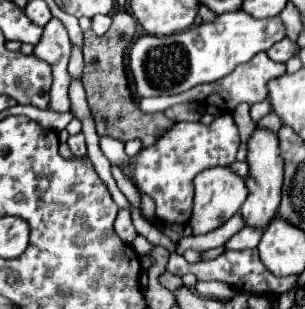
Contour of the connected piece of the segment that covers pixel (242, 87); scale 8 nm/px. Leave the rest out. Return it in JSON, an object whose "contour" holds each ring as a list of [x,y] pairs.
{"contour":[[[260,52],[256,54],[250,62],[238,66],[234,72],[230,72],[228,76],[216,80],[216,82],[210,82],[210,84],[200,84],[184,94],[178,94],[178,96],[154,96],[154,98],[142,98],[140,100],[140,106],[144,112],[164,112],[166,108],[174,106],[174,104],[180,104],[180,102],[198,102],[198,104],[212,104],[212,106],[218,106],[222,112],[232,112],[240,102],[248,102],[248,104],[256,104],[256,102],[262,102],[266,100],[268,96],[268,90],[266,90],[266,82],[272,80],[272,78],[278,78],[286,72],[286,66],[280,64],[280,62],[272,62],[266,52]]]}

